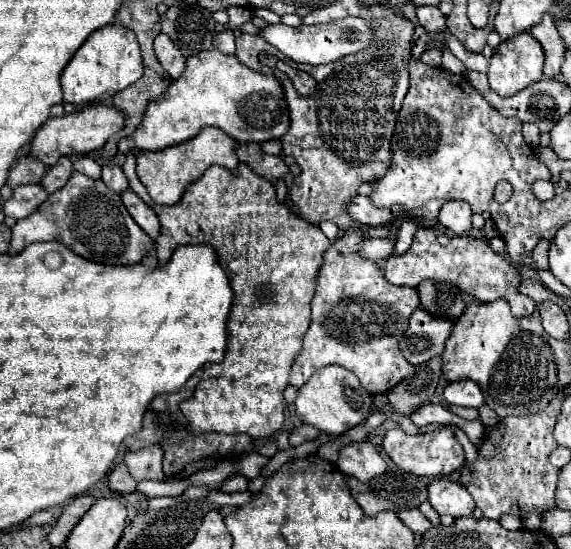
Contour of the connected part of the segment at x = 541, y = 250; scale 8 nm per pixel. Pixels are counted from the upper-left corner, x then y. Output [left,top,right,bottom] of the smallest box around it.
[531,239,551,269]

